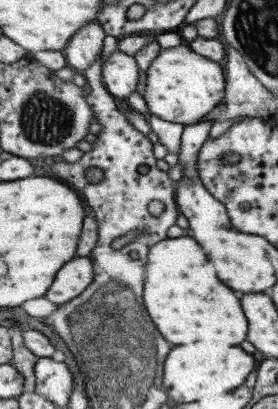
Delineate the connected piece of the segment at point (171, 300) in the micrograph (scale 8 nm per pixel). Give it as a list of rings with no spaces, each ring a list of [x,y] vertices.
[[[183,236],[179,239],[164,239],[150,249],[143,296],[145,297],[144,306],[147,313],[149,313],[149,317],[155,323],[155,327],[173,345],[187,345],[187,343],[193,343],[193,341],[197,343],[201,337],[207,337],[203,333],[215,333],[215,331],[217,331],[217,335],[215,335],[217,339],[227,341],[233,347],[247,339],[249,323],[247,323],[245,311],[241,307],[241,299],[235,295],[235,291],[231,287],[221,283],[215,269],[209,267],[207,252],[203,251],[199,247],[199,243],[192,237]]]

